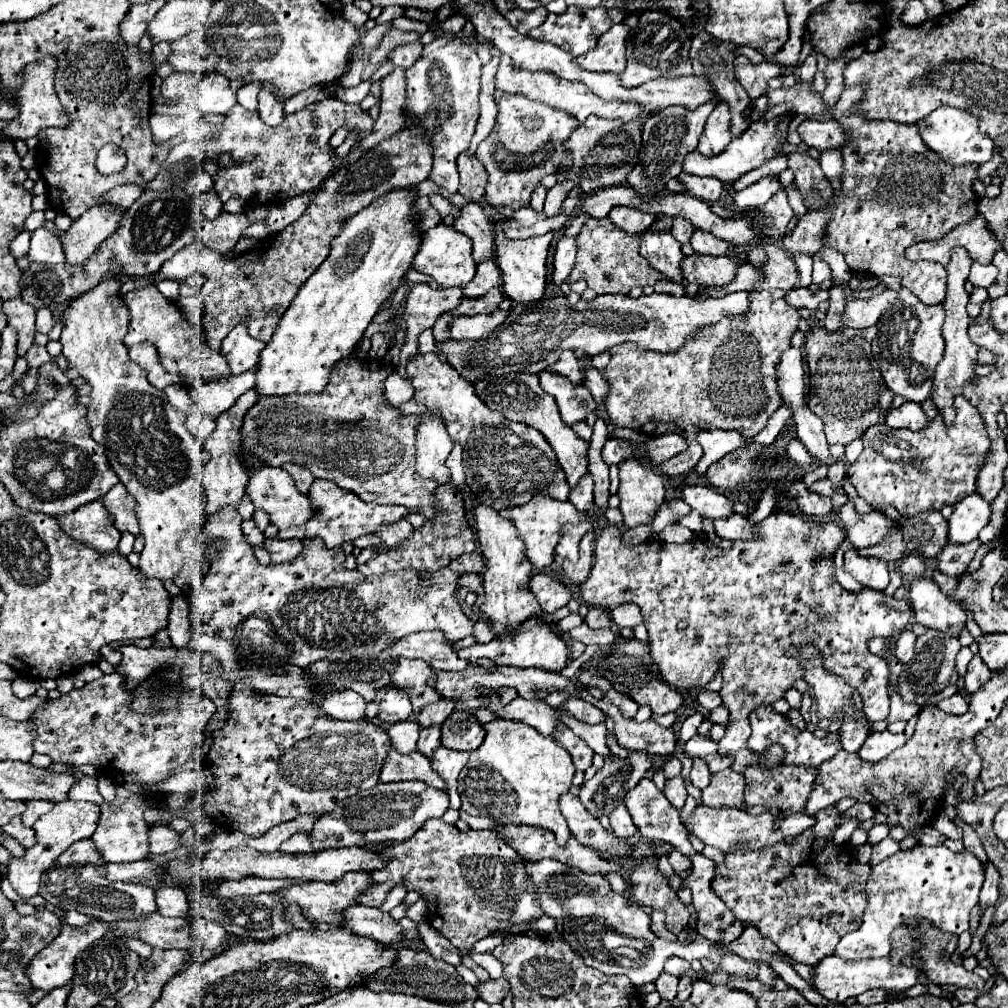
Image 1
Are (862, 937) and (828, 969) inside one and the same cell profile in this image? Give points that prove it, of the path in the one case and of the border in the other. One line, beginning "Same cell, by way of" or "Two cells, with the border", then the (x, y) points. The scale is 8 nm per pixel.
Two cells, with the border (835, 954), (838, 957), (841, 957), (843, 960), (850, 961), (884, 958), (888, 956)

